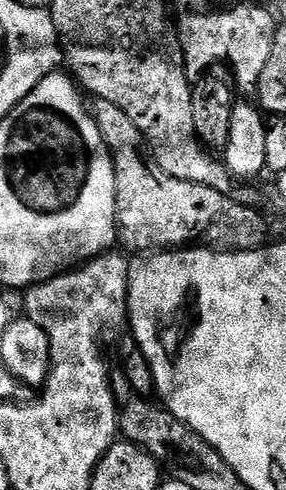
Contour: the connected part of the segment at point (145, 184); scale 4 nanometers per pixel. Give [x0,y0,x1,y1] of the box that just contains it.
[107,119,225,253]

